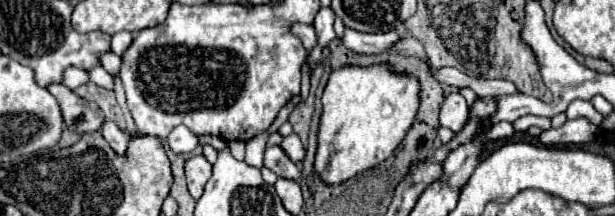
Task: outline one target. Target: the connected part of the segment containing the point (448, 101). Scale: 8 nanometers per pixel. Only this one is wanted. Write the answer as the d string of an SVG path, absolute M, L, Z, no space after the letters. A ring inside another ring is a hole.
M451 93L445 97L441 105L441 115L439 123L443 127L449 127L451 131L459 133L467 121L467 101L461 93Z

